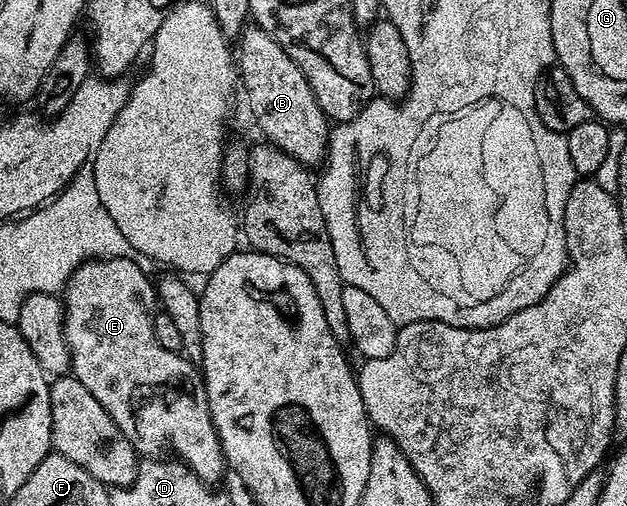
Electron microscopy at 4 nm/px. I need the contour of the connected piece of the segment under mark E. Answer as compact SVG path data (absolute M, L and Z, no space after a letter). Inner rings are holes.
M133 256L129 257L103 257L101 259L91 259L86 261L81 268L77 269L70 278L66 280L64 290L64 308L66 311L66 342L70 348L70 367L72 375L80 383L84 383L84 387L88 387L88 391L92 391L92 395L96 395L96 403L100 403L100 407L104 407L104 411L108 411L108 415L112 415L112 419L116 423L116 427L120 427L120 431L124 431L124 435L134 444L134 450L146 459L158 459L163 456L165 449L171 449L173 456L182 464L187 465L200 480L207 483L215 483L222 477L222 472L227 472L228 466L226 456L222 453L222 444L218 438L216 427L210 418L210 408L208 407L208 395L206 394L206 384L202 381L202 374L199 366L193 361L189 361L181 353L173 353L164 347L160 347L160 343L156 340L156 327L154 326L154 314L159 308L158 294L156 285L153 280L146 278L146 273L140 266L134 262Z

